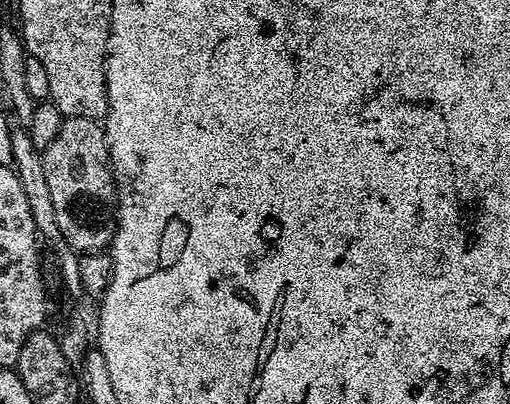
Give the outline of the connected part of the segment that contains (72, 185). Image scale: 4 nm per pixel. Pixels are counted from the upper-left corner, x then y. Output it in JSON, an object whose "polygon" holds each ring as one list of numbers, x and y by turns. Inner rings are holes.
{"polygon":[[65,118,62,128,58,132,58,136,54,138,52,143,42,151,46,183,50,188,51,199,54,202,54,213,57,217,58,228,62,232,62,236,72,246,73,250,81,255,98,254,107,251,112,245,112,237,116,235,116,223,114,215,116,212,116,181,112,179,112,163,108,161,108,142,104,139,104,127,97,119,94,118]]}

